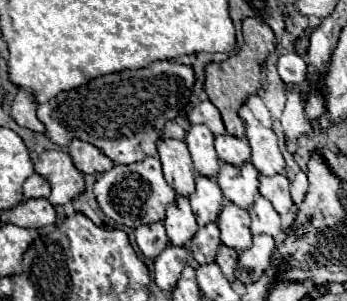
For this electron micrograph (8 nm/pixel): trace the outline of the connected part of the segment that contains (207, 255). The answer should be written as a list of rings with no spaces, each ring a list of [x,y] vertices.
[[[209,223],[197,231],[193,241],[189,243],[189,249],[191,249],[193,257],[199,261],[199,265],[215,263],[215,251],[219,249],[219,243],[221,243],[221,239],[219,239],[217,225]]]

